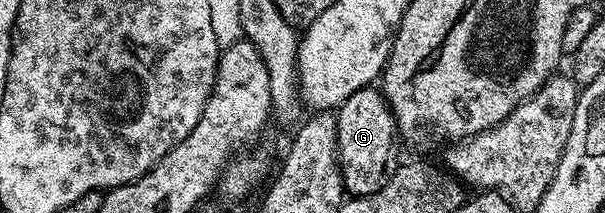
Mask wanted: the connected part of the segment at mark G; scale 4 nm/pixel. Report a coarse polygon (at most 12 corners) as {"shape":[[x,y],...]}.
{"shape":[[379,88],[335,110],[336,160],[352,197],[398,168],[398,130]]}

